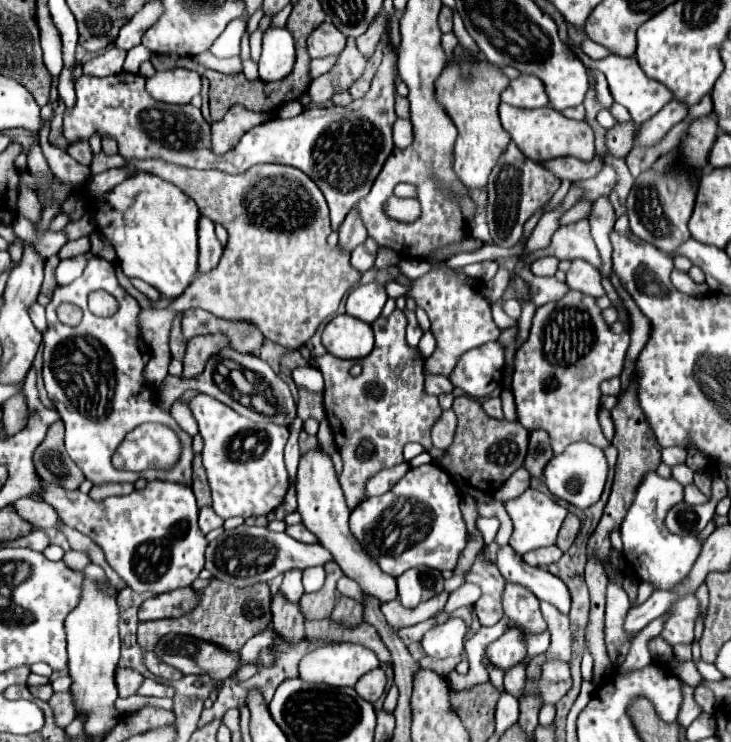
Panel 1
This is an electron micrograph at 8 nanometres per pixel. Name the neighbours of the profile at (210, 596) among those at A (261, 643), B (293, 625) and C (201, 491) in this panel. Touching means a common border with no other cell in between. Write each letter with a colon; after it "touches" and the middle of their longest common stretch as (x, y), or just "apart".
A: touches (251, 637)
B: touches (271, 612)
C: apart

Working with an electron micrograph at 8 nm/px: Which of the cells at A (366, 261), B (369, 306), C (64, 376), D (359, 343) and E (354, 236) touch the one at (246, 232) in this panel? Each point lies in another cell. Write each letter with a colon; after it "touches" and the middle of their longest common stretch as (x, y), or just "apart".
A: touches (352, 265)
B: touches (351, 290)
C: touches (140, 332)
D: touches (331, 317)
E: touches (344, 249)

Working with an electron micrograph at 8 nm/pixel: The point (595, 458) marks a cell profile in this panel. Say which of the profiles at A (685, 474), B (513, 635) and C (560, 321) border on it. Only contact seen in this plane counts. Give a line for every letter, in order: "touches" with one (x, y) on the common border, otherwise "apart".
A: apart
B: apart
C: touches (578, 441)

